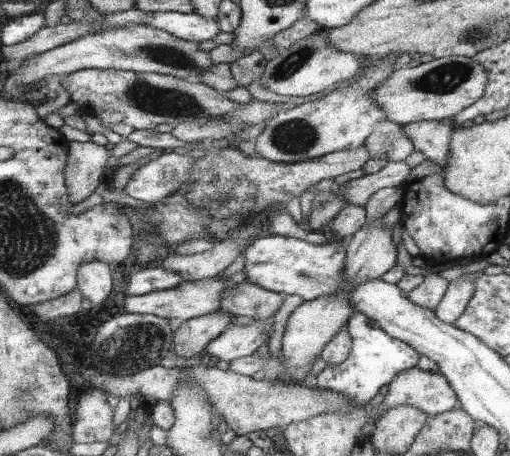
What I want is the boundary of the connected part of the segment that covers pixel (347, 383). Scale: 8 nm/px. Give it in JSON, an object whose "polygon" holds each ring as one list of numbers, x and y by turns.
{"polygon":[[355,311,346,325,352,339,350,360,342,368,328,368,321,377,311,382,320,390,333,390,343,395,349,405,363,408,379,398,379,389,388,385,401,372,417,366,421,357,413,346,387,335,381,328,371,326,368,317]]}

